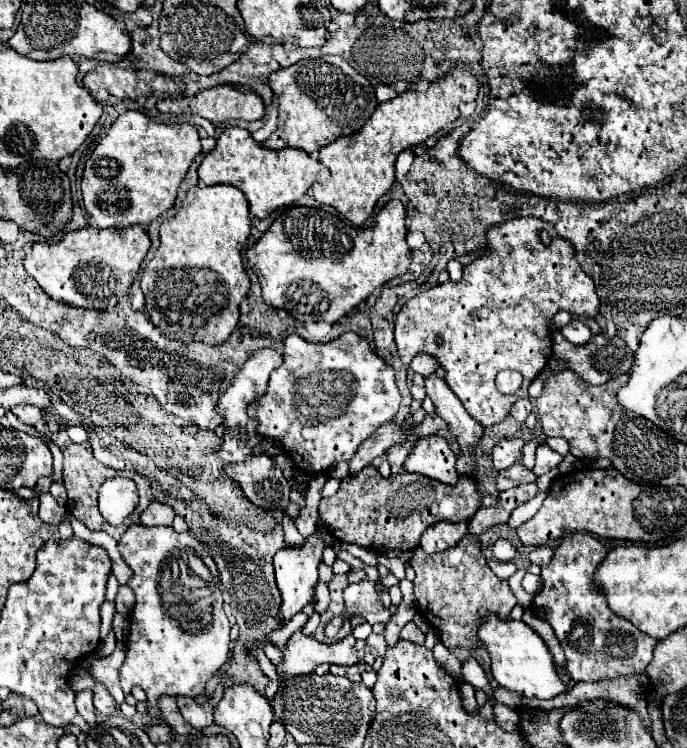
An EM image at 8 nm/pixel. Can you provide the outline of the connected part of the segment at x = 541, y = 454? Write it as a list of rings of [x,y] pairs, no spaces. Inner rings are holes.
[[[540,444],[536,448],[536,464],[534,464],[534,472],[536,476],[546,474],[548,470],[556,468],[562,462],[562,456],[558,452],[554,452],[548,444]]]

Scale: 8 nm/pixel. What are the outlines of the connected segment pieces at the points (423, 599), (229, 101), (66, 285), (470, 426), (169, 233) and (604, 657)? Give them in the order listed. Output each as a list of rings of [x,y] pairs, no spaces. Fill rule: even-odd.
[[[464,536],[460,544],[454,544],[436,556],[424,556],[420,548],[412,552],[410,566],[416,572],[414,594],[418,610],[428,624],[438,630],[440,642],[448,650],[476,648],[480,644],[478,628],[484,616],[496,614],[500,618],[508,618],[510,610],[516,606],[516,598],[512,596],[508,582],[500,580],[480,554],[480,544],[474,536]]]
[[[220,84],[212,86],[208,90],[198,92],[196,96],[190,98],[166,98],[158,102],[160,112],[172,112],[172,114],[198,114],[212,124],[228,122],[228,120],[260,120],[264,116],[264,102],[258,92],[246,86],[234,86],[234,84]]]
[[[86,226],[74,232],[66,232],[64,238],[56,244],[36,242],[32,252],[26,256],[24,268],[30,276],[34,276],[34,280],[50,298],[70,306],[106,310],[108,306],[116,306],[118,300],[128,294],[128,288],[134,282],[140,270],[140,262],[148,250],[150,238],[142,226],[124,230]]]
[[[436,374],[426,378],[426,394],[430,396],[430,400],[436,406],[436,414],[440,418],[444,418],[450,426],[450,432],[458,438],[460,446],[462,446],[462,458],[458,458],[456,468],[458,474],[474,474],[474,462],[468,458],[472,454],[474,444],[480,440],[480,436],[484,434],[482,424],[478,424],[468,412],[466,408],[460,404],[458,396],[448,388],[448,384],[444,380],[440,380]]]
[[[192,186],[186,192],[182,208],[172,216],[162,220],[160,226],[160,248],[156,256],[148,262],[142,272],[142,292],[146,296],[146,310],[154,326],[158,326],[168,338],[180,342],[204,342],[220,344],[224,342],[238,324],[238,306],[250,290],[248,274],[242,266],[242,246],[246,246],[250,236],[250,212],[244,194],[232,186]]]
[[[568,534],[562,538],[562,542],[554,548],[554,556],[546,568],[542,568],[542,590],[534,596],[534,614],[542,620],[546,620],[552,628],[554,634],[560,638],[560,644],[566,654],[566,668],[572,680],[586,680],[586,682],[596,682],[596,680],[606,680],[606,678],[616,678],[616,676],[628,676],[628,674],[638,674],[644,672],[646,666],[652,660],[652,652],[656,646],[656,638],[640,632],[630,620],[614,614],[606,602],[606,592],[596,586],[594,574],[602,560],[606,558],[608,550],[602,546],[600,540],[596,540],[590,534]]]

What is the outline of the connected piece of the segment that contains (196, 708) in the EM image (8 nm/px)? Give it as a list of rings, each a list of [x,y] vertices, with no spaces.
[[[223,689],[216,690],[213,699],[210,702],[206,702],[206,708],[204,708],[204,704],[198,704],[196,700],[184,698],[184,696],[178,696],[176,702],[178,702],[180,714],[184,716],[184,720],[186,720],[192,728],[202,730],[202,728],[208,727],[214,723],[213,708],[222,698],[222,695]]]

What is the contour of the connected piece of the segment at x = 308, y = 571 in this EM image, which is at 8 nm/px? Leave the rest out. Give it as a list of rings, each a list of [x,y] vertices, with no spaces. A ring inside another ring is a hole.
[[[316,528],[314,534],[310,534],[302,546],[284,546],[282,550],[278,550],[274,554],[274,570],[276,570],[276,580],[278,580],[278,588],[282,594],[282,606],[280,606],[280,616],[284,616],[284,620],[290,620],[294,614],[298,614],[308,602],[312,602],[314,598],[314,586],[318,582],[318,566],[322,564],[322,552],[324,548],[332,546],[332,536],[322,530]]]

